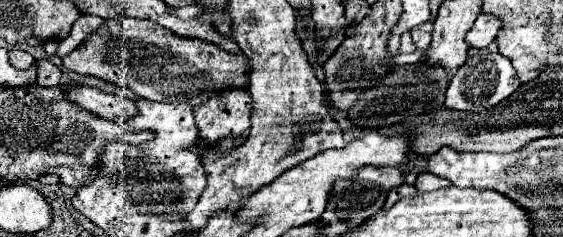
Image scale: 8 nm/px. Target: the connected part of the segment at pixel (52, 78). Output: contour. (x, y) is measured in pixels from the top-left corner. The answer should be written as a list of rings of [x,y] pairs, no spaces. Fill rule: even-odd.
[[[36,60],[36,66],[38,66],[36,84],[40,84],[40,86],[60,86],[60,78],[62,78],[60,68],[56,68],[50,60]]]

